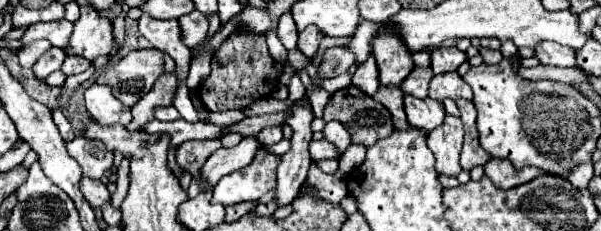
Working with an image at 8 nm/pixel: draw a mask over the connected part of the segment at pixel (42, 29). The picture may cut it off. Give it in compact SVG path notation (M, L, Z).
M66 19L60 21L50 21L50 23L34 23L26 29L22 43L30 43L36 39L48 39L56 47L67 45L73 30L73 23Z

